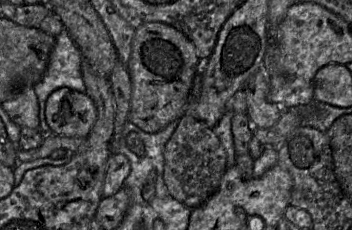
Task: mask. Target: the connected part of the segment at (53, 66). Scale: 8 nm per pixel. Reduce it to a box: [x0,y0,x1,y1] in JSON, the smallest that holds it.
[34,28,86,136]

